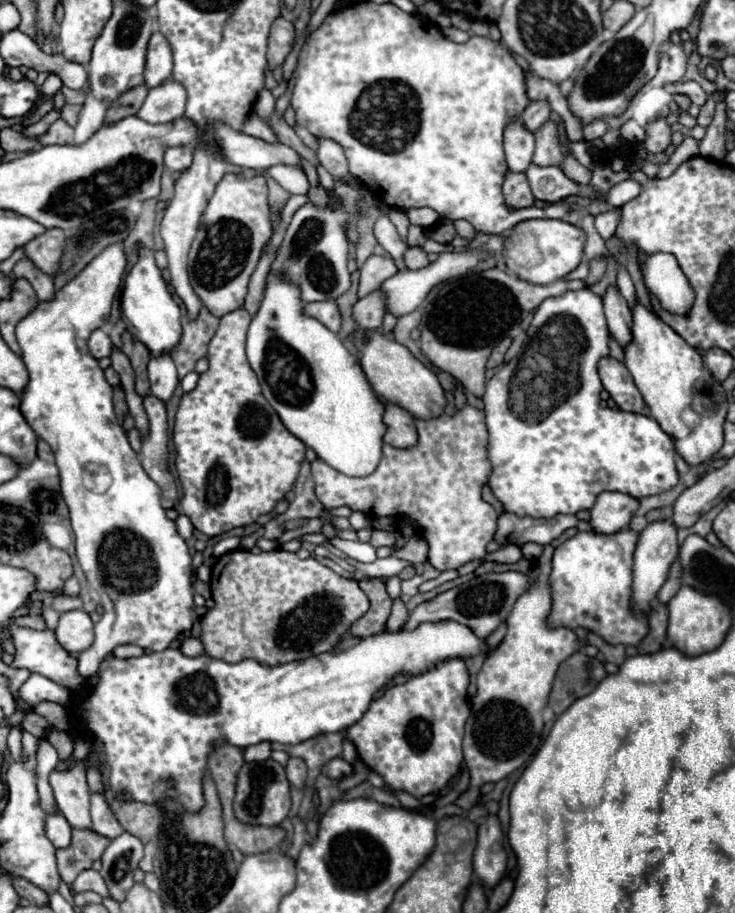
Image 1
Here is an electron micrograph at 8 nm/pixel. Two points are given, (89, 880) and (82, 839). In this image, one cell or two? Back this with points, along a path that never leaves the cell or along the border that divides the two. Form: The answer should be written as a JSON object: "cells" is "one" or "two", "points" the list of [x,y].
{"cells":"two","points":[[70,885],[77,879],[77,876],[79,876],[81,872],[84,872],[88,869],[92,869]]}

